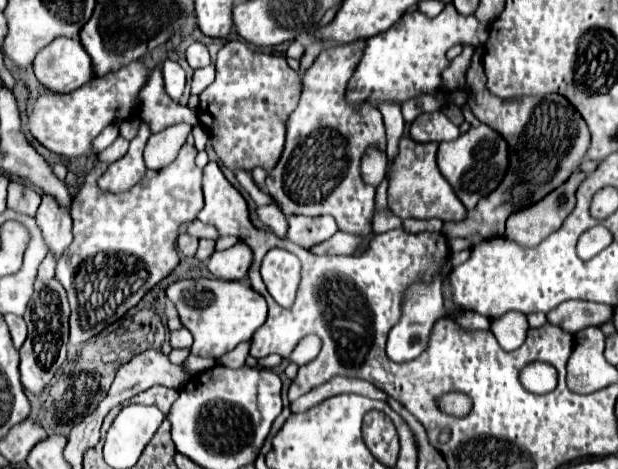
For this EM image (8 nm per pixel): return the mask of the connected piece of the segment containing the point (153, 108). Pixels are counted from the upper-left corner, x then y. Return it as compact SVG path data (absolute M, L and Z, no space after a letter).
M160 66L150 70L148 84L144 84L144 88L140 90L140 118L148 122L154 134L178 122L186 122L192 126L198 124L198 118L190 108L184 108L178 102L168 100L168 96L164 96L164 80Z

